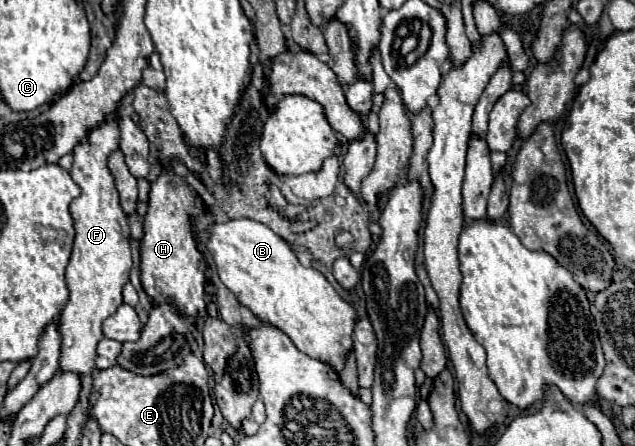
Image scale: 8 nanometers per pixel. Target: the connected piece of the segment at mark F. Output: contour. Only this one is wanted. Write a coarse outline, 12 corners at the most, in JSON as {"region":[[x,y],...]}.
{"region":[[119,116],[73,150],[81,194],[59,368],[89,376],[123,304],[129,222],[109,156]]}

